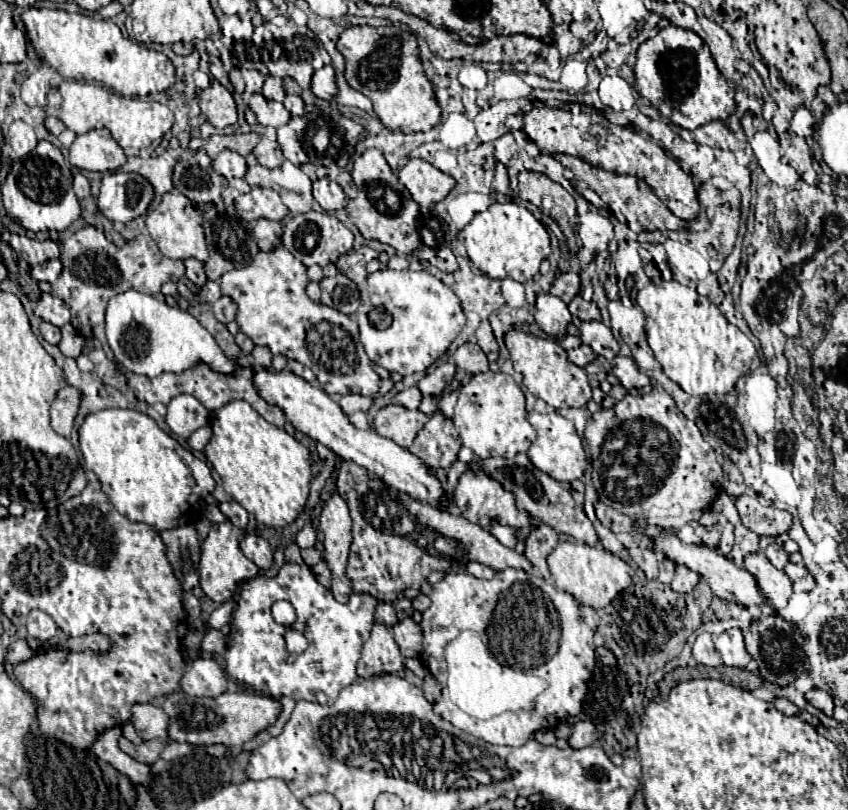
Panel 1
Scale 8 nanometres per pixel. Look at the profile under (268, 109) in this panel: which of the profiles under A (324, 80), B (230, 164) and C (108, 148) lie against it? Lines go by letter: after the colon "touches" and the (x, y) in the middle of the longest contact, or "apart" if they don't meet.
A: apart
B: apart
C: apart

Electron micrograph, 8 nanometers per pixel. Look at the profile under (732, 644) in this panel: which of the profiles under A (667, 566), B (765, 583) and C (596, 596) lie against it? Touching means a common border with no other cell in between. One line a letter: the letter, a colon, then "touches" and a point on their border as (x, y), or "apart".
A: apart
B: apart
C: apart

